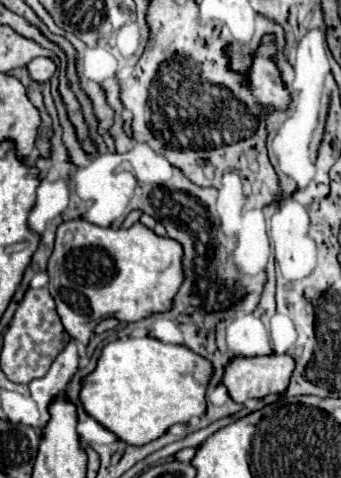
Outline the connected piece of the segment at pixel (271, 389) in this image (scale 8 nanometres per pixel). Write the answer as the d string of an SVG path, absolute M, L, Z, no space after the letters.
M254 356L234 358L226 364L222 384L234 402L262 398L266 394L282 394L288 388L294 360L290 356Z

